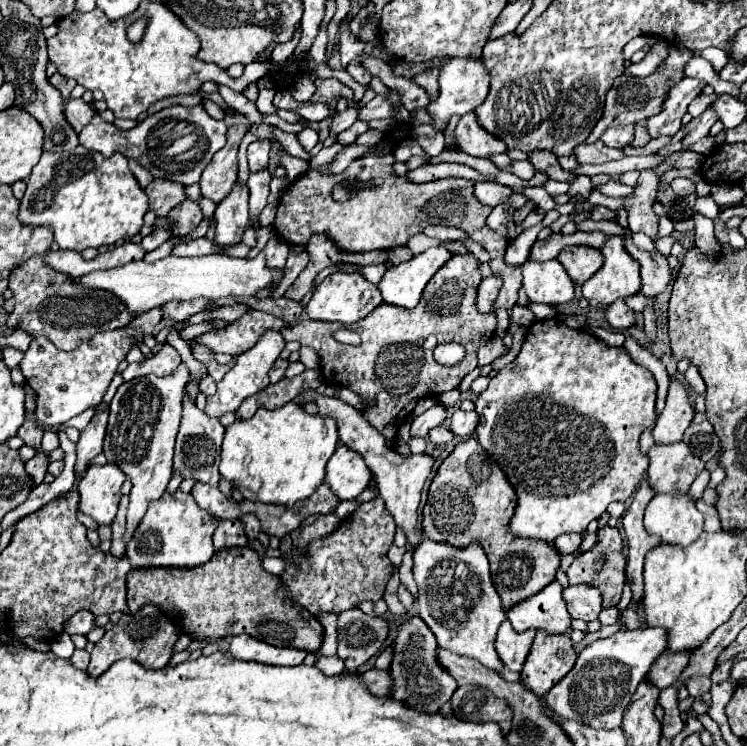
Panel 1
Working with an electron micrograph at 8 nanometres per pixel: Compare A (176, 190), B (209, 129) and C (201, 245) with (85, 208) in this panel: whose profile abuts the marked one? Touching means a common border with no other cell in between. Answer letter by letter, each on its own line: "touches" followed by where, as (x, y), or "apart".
A: touches (147, 197)
B: touches (101, 153)
C: apart

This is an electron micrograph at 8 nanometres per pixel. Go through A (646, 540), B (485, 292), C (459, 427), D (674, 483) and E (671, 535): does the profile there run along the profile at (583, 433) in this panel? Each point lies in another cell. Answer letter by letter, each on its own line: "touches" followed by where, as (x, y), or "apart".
A: touches (637, 486)
B: apart
C: touches (479, 421)
D: touches (648, 465)
E: apart

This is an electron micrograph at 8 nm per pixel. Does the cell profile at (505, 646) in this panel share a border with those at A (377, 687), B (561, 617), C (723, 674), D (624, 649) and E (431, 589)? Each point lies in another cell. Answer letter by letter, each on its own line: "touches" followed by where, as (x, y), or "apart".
A: apart
B: touches (519, 631)
C: apart
D: apart
E: touches (494, 643)

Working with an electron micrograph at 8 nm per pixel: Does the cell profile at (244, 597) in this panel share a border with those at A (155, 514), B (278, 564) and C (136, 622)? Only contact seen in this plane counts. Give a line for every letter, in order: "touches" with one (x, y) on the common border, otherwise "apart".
A: touches (175, 566)
B: touches (268, 571)
C: touches (163, 613)

